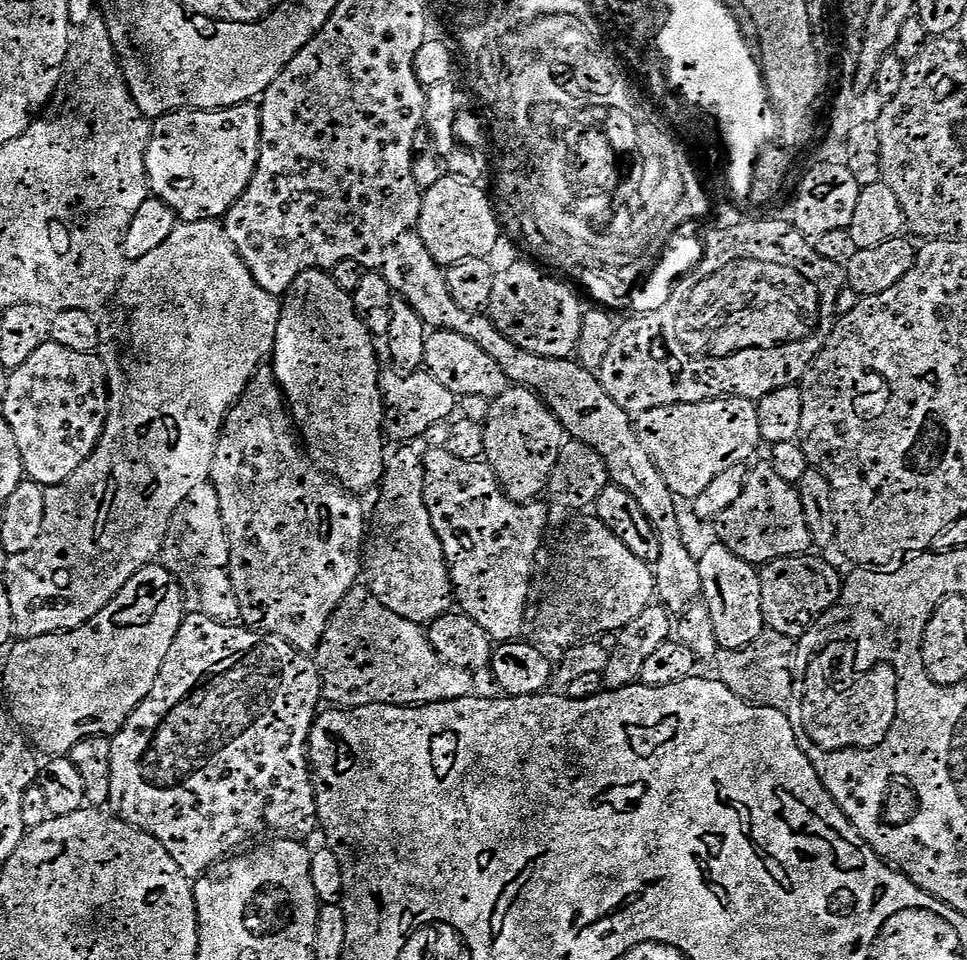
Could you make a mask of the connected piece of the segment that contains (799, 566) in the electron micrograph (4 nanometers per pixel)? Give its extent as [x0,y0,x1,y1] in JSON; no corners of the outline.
[759,554,842,636]

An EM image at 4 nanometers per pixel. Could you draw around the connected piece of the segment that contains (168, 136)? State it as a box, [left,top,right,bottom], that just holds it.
[147,112,260,224]

